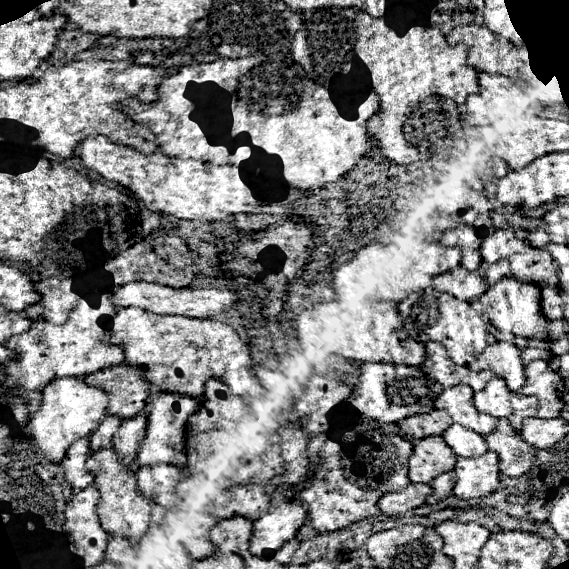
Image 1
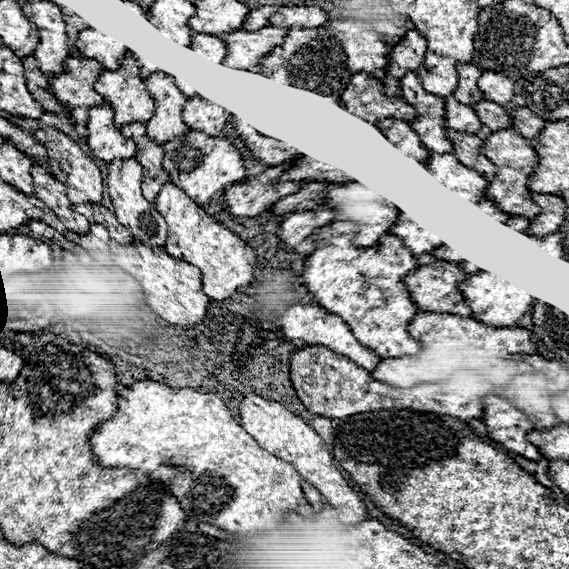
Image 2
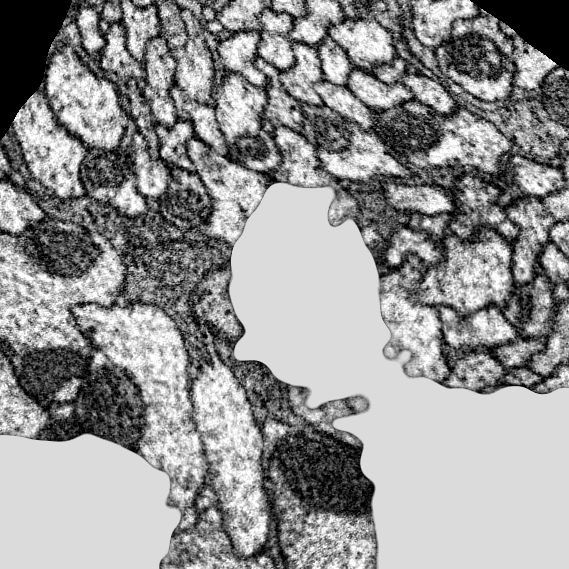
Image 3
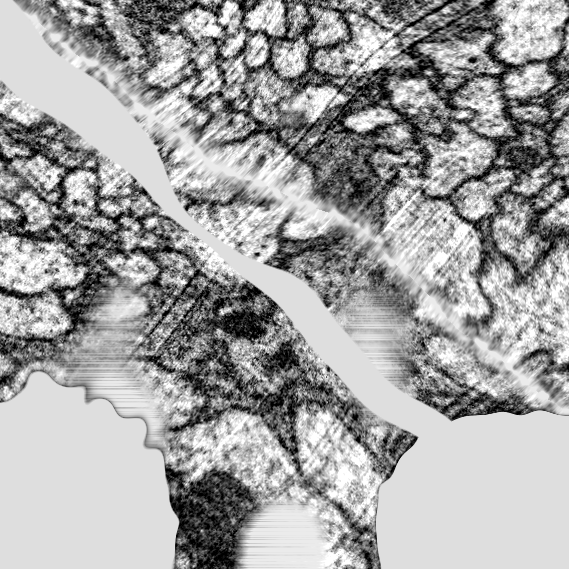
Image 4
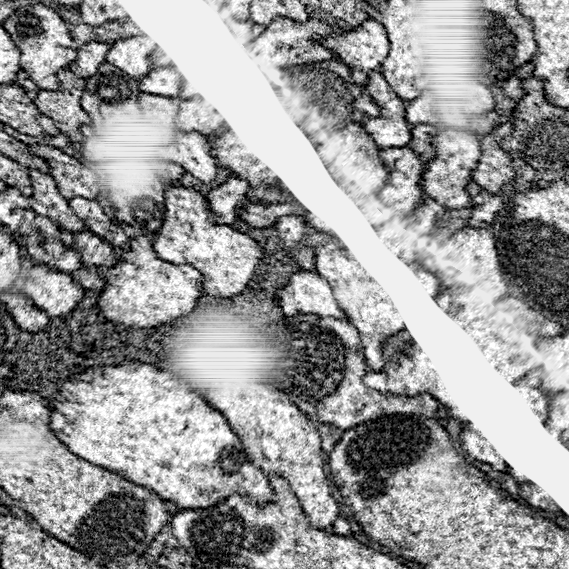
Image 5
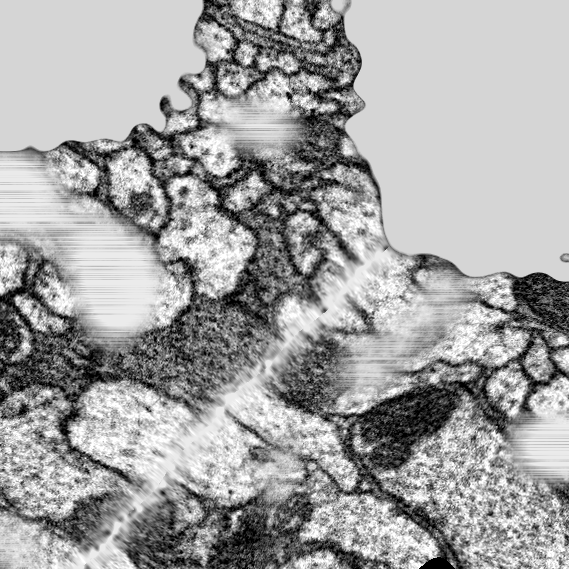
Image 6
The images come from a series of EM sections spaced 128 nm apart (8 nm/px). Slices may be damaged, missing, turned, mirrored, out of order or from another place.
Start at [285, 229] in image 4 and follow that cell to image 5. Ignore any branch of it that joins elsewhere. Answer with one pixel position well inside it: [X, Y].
[225, 255]

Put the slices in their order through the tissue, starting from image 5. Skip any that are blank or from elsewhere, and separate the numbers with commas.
5, 6, 2, 1, 3, 4

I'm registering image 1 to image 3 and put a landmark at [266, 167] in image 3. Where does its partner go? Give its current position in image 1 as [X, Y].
[399, 317]

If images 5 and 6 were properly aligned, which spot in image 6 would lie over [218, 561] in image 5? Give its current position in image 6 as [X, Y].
[252, 547]

